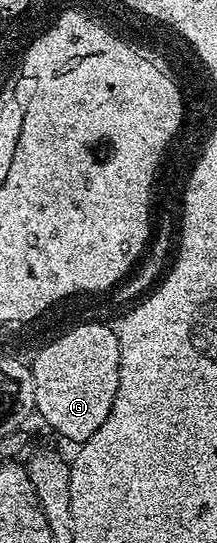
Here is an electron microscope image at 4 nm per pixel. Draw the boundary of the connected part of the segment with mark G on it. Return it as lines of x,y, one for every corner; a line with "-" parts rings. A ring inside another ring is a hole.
105,321
95,327
83,327
68,335
65,330
58,334
41,352
31,359
35,381
36,414
57,435
70,439
74,445
87,442
107,421
111,405
115,405
115,393
119,389
121,346
116,330

